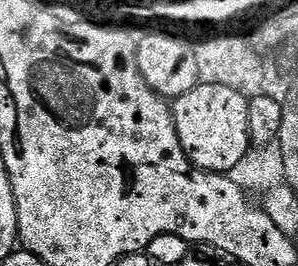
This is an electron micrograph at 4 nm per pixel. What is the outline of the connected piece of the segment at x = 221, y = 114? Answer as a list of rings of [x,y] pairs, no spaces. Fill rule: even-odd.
[[[203,83],[171,102],[178,139],[192,165],[205,169],[207,173],[228,175],[241,162],[252,145],[252,136],[248,130],[248,103],[249,100],[232,86]]]

